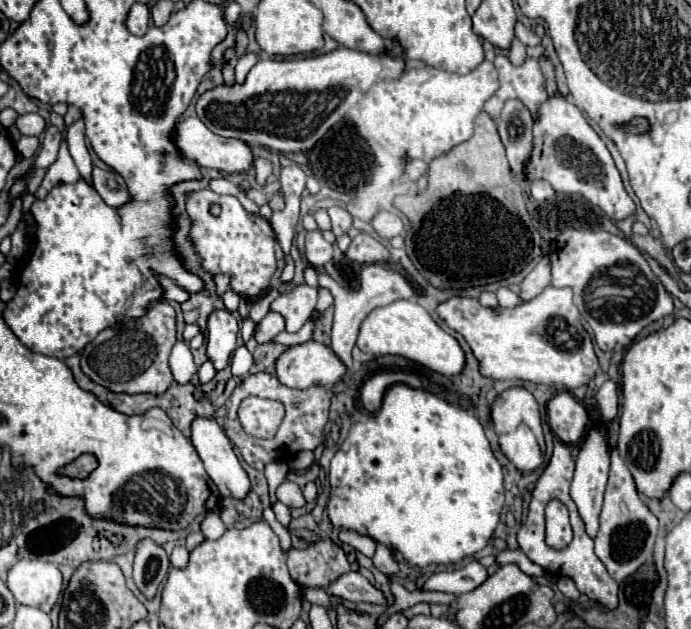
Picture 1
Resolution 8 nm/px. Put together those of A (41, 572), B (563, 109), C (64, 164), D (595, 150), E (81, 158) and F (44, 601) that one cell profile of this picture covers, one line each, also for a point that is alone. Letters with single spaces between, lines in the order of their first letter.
A F
B D
C
E

